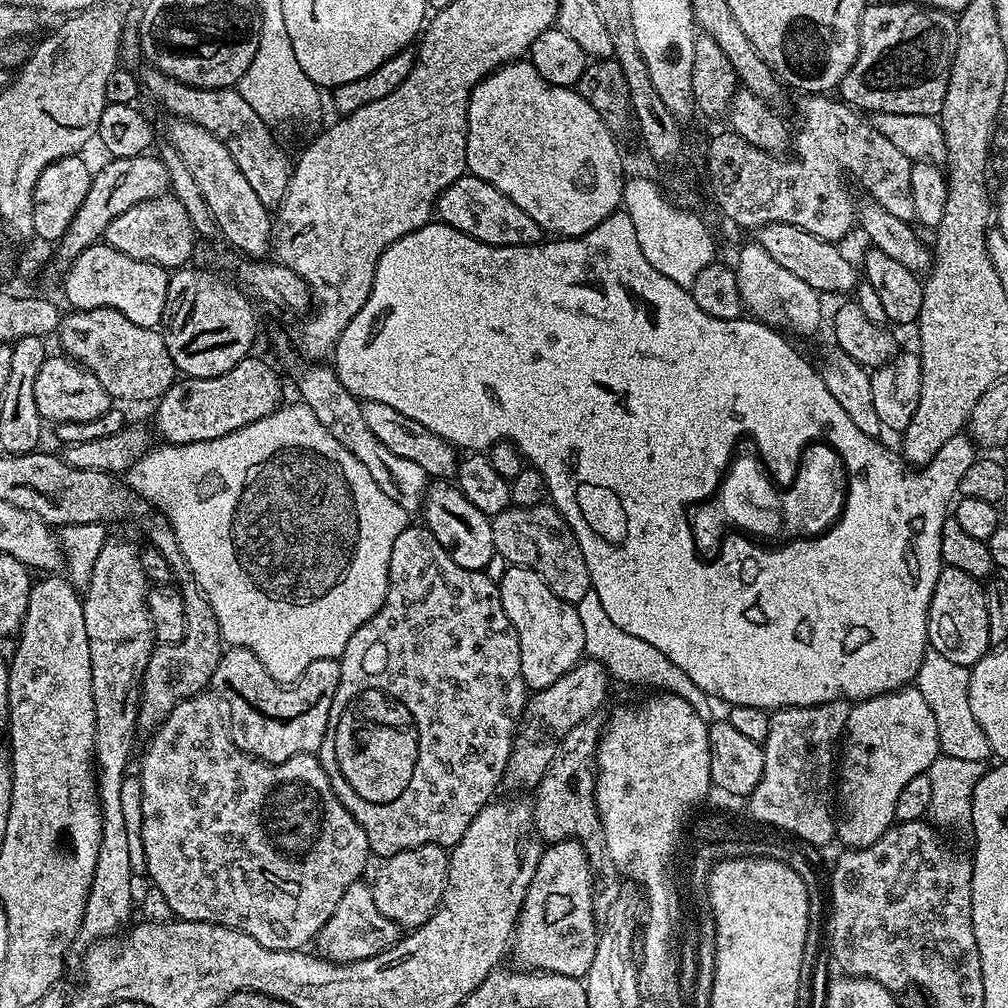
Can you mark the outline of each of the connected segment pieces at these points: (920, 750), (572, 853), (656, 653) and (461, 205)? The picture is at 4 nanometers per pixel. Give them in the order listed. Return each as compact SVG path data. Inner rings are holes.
M905 686L899 692L887 692L853 703L848 710L848 726L844 730L842 755L838 760L835 839L841 840L845 849L865 848L878 842L896 820L894 805L906 782L925 775L939 755L934 713L917 687Z
M557 840L543 849L538 870L534 870L534 878L526 890L510 945L510 956L520 963L517 965L521 969L577 978L588 975L598 935L592 884L594 888L591 863L584 847L576 840Z
M588 591L585 597L579 600L576 608L582 621L584 653L589 659L596 660L604 666L609 675L630 684L652 682L658 690L672 692L678 697L685 698L694 706L695 713L704 723L711 723L715 719L713 701L708 693L695 686L690 676L684 670L678 669L662 650L657 650L650 642L619 629L606 615L596 591Z
M471 174L458 178L458 182L454 182L436 198L434 212L439 223L494 246L538 244L542 240L542 229L538 222L534 222L534 218L530 218L530 214L526 214L526 210L514 206L514 202L510 202L502 190L490 186L490 182Z

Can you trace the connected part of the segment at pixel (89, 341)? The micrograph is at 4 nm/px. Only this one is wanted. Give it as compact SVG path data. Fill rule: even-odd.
M95 308L94 310L72 310L63 317L58 329L60 336L59 351L69 360L75 360L83 368L88 368L90 374L102 382L109 397L120 400L152 400L159 401L165 390L177 379L178 373L170 354L166 350L163 335L157 329L138 326L130 322L121 312L113 312L111 308Z

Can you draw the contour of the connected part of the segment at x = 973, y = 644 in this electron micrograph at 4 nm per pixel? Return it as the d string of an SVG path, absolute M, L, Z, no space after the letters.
M941 567L938 582L934 582L934 594L928 607L928 642L931 648L971 669L990 650L988 627L986 626L985 585L966 570Z

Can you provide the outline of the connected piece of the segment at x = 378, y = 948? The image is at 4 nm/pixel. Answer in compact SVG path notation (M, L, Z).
M359 879L348 887L346 894L342 894L334 914L330 914L326 926L322 926L317 934L314 948L325 960L332 960L336 964L349 964L382 954L382 950L398 943L401 935L400 925L390 922L390 918L386 918L386 914L382 914L378 906L374 906L371 883Z

